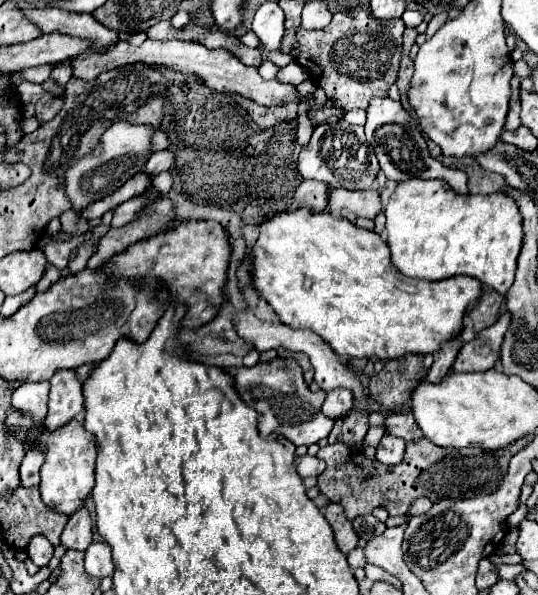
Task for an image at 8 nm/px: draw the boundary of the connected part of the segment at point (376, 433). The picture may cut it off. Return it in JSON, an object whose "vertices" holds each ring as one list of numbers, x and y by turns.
{"vertices":[[371,426,369,432,367,432,367,436,365,436,365,440,363,440,363,444,377,448,379,442,381,442,381,438,383,438,383,434,385,434,383,428,379,428,379,426]]}

